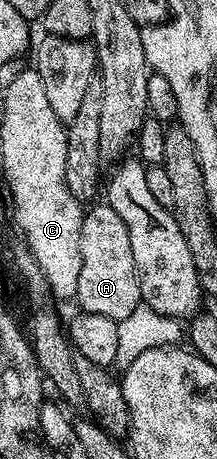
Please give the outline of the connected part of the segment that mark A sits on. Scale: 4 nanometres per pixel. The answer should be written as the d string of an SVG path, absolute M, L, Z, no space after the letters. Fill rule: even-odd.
M97 201L89 208L81 216L81 268L75 303L81 306L78 308L84 313L97 313L99 317L111 317L120 321L130 316L135 307L143 302L135 257L131 257L131 237L127 237L127 225L123 225L119 213L115 213L108 202Z

